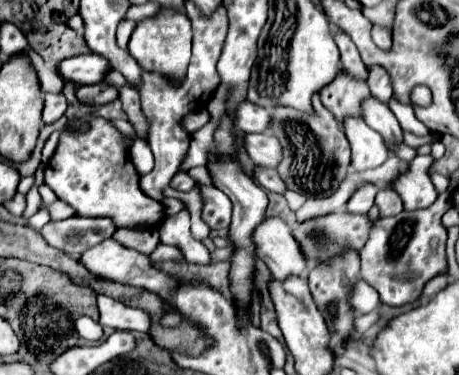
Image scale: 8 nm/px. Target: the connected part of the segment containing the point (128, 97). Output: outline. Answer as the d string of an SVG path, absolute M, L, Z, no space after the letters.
M117 87L119 91L119 101L123 103L123 111L127 113L129 117L129 123L135 127L137 131L137 137L141 139L147 139L147 119L141 115L141 109L139 109L139 93L133 89L133 87Z

